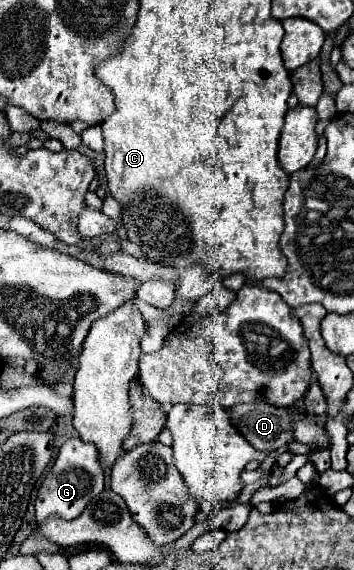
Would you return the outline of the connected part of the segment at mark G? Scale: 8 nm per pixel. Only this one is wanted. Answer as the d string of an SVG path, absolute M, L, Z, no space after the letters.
M70 438L64 442L64 446L58 452L58 458L50 472L46 474L38 498L36 498L36 522L42 524L50 516L58 516L62 520L74 520L82 514L86 504L96 498L100 492L104 492L104 474L100 464L96 462L96 448L94 444L82 442L80 438Z

